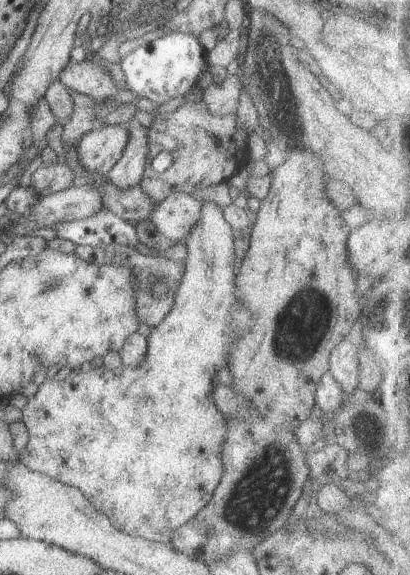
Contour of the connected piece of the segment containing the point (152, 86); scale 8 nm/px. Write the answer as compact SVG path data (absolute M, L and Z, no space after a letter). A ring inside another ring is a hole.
M168 33L154 42L140 46L121 58L119 63L126 78L126 89L154 103L163 105L176 98L183 98L197 84L198 77L206 70L207 51L201 46L198 36L190 33Z

